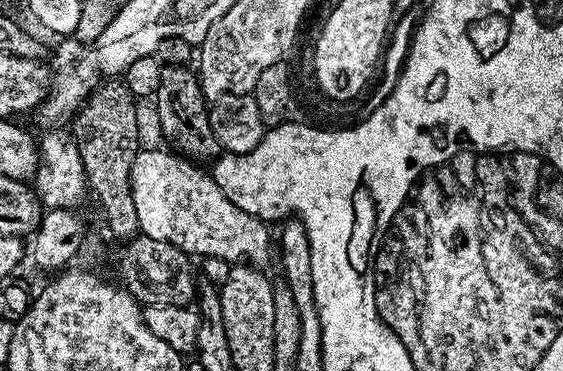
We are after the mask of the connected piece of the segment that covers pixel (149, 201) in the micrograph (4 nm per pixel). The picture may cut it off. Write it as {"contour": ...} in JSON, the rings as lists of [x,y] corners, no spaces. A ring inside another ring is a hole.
{"contour":[[[143,148],[133,160],[131,196],[140,231],[153,240],[172,242],[189,256],[203,254],[204,259],[220,258],[232,264],[266,267],[266,262],[273,258],[273,234],[267,231],[268,223],[249,212],[241,212],[217,188],[206,169],[167,150]]]}

